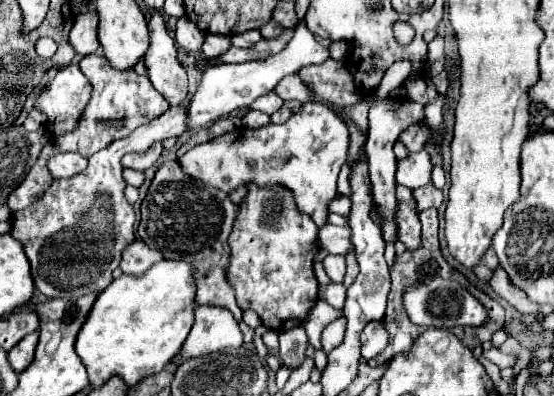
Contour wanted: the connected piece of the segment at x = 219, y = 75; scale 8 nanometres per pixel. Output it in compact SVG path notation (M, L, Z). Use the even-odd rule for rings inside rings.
M299 21L299 25L295 27L295 35L289 41L289 45L277 53L271 55L267 59L259 59L259 61L247 61L247 63L237 63L237 65L215 65L215 67L207 67L205 73L201 75L201 83L195 89L195 93L189 99L189 113L187 113L187 129L189 131L197 131L201 127L211 125L213 121L227 117L229 113L233 113L235 109L241 109L245 105L251 105L257 97L273 91L277 87L277 83L291 73L297 73L301 67L305 65L313 65L313 63L323 63L331 57L329 49L319 45L313 37L313 33L309 33L309 29L305 27L305 21Z

